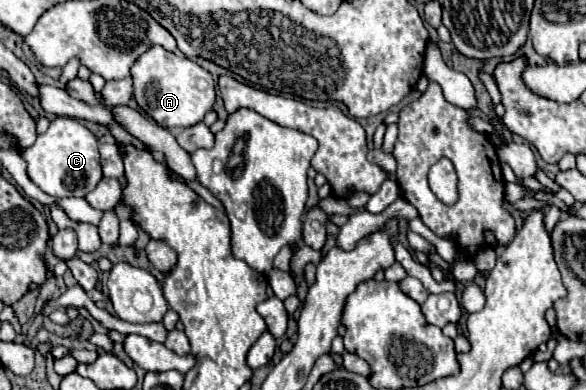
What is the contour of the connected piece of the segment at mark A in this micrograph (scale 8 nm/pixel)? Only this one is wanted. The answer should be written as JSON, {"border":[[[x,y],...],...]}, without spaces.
{"border":[[[152,45],[146,53],[142,53],[132,65],[134,79],[134,97],[138,105],[162,127],[190,127],[202,121],[202,117],[212,109],[216,93],[212,75],[194,63],[188,57],[178,57],[162,49],[160,45]]]}

